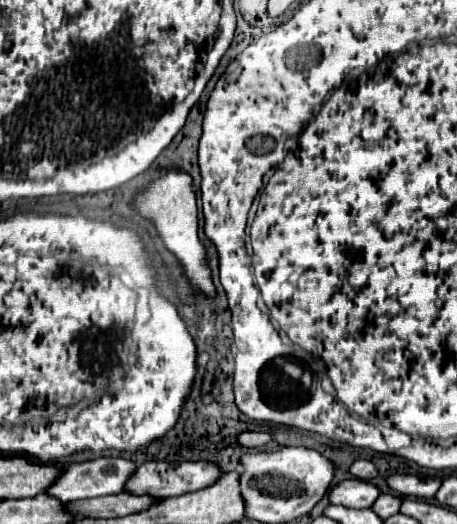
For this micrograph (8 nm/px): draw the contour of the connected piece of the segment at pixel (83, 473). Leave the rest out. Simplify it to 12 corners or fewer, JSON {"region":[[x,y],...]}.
{"region":[[122,457],[68,463],[48,495],[116,495],[136,465]]}

